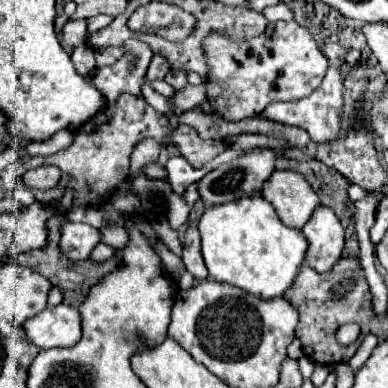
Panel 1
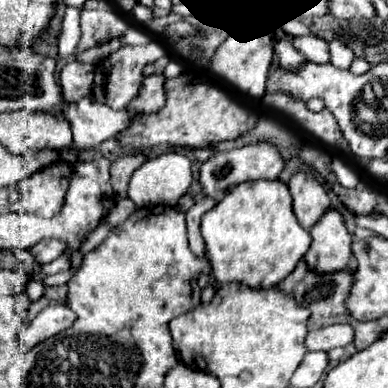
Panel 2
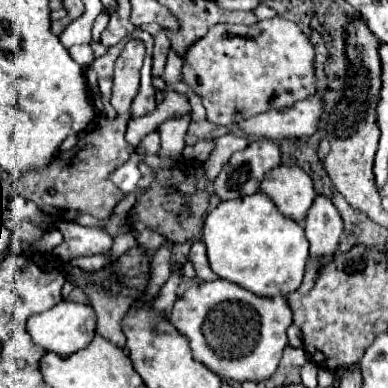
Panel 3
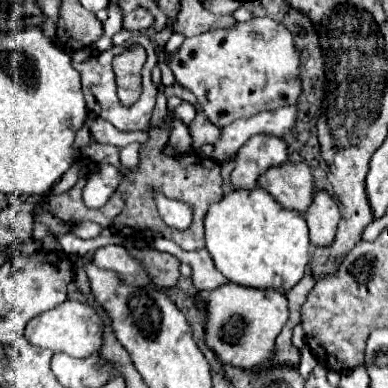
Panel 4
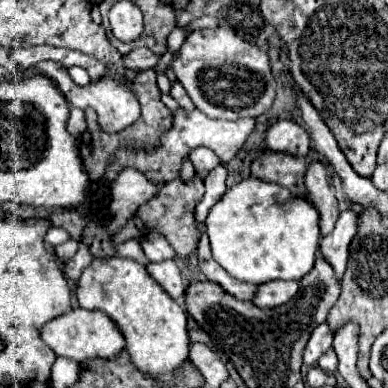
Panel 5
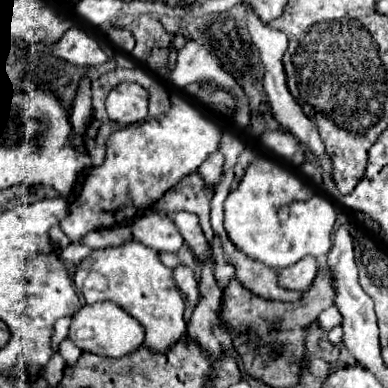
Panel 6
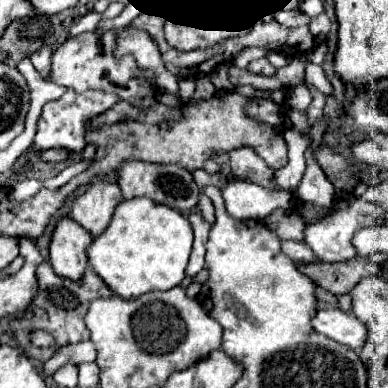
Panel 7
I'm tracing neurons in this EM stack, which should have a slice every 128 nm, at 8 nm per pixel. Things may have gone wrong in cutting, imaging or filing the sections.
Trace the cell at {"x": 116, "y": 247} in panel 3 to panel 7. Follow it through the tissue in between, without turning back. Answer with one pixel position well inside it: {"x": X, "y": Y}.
{"x": 298, "y": 251}

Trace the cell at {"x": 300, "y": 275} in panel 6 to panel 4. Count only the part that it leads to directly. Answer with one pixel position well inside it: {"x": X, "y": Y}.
{"x": 241, "y": 325}

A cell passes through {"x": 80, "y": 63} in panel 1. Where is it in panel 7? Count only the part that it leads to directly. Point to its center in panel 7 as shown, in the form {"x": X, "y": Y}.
{"x": 314, "y": 74}

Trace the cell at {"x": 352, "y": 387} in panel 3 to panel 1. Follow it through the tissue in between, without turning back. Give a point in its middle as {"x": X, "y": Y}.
{"x": 345, "y": 378}

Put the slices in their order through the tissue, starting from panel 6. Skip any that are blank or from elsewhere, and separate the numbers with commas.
6, 5, 4, 3, 1, 7, 2

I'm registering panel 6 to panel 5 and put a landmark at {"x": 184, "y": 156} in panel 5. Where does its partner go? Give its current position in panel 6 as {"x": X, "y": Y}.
{"x": 200, "y": 138}

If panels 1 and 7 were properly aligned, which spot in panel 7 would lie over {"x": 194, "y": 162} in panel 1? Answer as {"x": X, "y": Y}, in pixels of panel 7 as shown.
{"x": 193, "y": 162}

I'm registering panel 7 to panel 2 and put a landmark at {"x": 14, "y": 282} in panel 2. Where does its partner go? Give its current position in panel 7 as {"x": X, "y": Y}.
{"x": 378, "y": 288}

